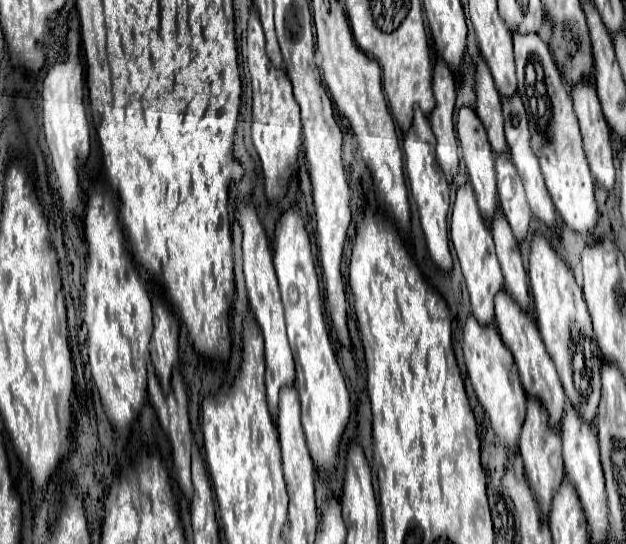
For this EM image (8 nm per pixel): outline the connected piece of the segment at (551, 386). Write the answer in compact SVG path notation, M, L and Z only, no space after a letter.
M500 290L500 294L496 294L496 326L498 332L504 340L504 344L508 346L508 350L512 352L518 372L520 372L520 380L524 390L530 396L536 396L548 410L550 414L550 424L552 426L560 426L560 420L564 416L564 406L566 406L566 394L562 388L562 382L558 378L556 366L550 358L550 354L544 348L544 342L540 338L538 326L534 322L534 318L530 314L526 314L524 310L520 310L520 306L516 306L516 302L512 302L512 296L506 290Z

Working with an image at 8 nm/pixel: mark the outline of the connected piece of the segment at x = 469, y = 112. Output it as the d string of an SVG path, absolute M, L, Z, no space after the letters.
M460 108L458 110L458 122L456 122L456 132L458 132L458 140L464 152L464 164L468 168L468 176L470 182L474 186L476 192L476 200L478 200L478 208L482 212L482 216L486 220L492 220L496 208L498 208L498 194L496 194L496 172L494 172L494 156L492 156L492 148L486 136L486 130L480 122L480 118L476 116L476 112L472 108Z

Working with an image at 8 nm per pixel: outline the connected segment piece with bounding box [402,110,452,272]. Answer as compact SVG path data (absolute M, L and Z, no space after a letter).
M416 110L414 124L404 136L402 142L404 156L406 156L406 173L409 187L412 188L412 197L420 210L420 222L426 236L428 252L432 260L442 268L444 272L452 270L452 256L448 246L448 208L450 208L450 192L448 192L448 180L444 178L444 172L440 170L440 164L436 162L436 138L432 134L428 118L422 114L422 110Z

